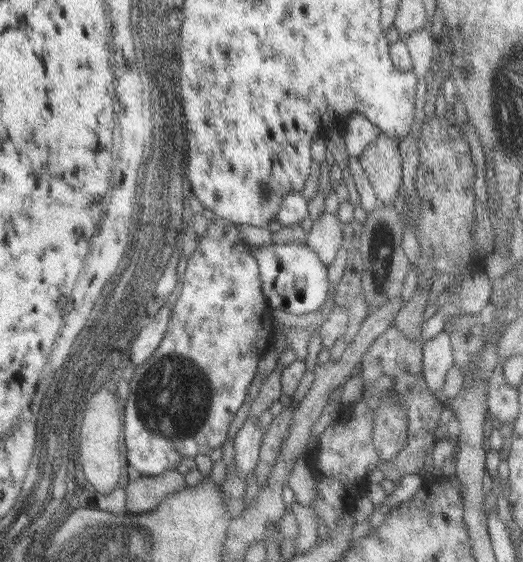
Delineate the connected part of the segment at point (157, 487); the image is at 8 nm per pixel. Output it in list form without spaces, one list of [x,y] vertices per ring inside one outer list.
[[[167,470],[153,477],[139,477],[124,486],[125,508],[128,513],[148,513],[158,507],[160,499],[185,487],[183,476]]]

